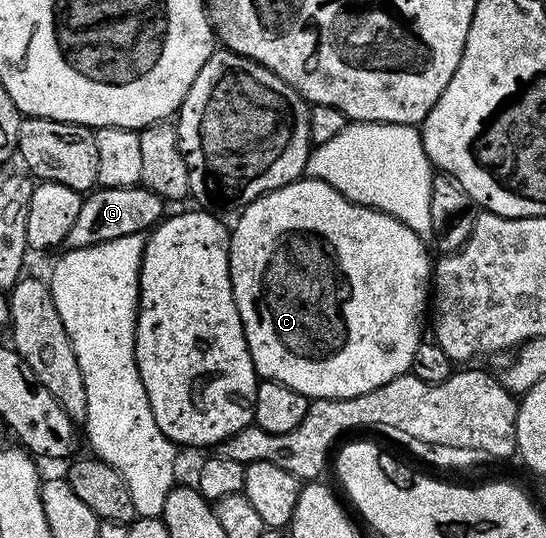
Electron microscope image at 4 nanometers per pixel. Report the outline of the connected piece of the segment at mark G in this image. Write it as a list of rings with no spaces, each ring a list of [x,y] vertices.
[[[101,188],[87,193],[82,202],[82,210],[78,210],[78,218],[74,226],[70,226],[70,234],[66,234],[63,242],[65,249],[85,248],[102,242],[114,242],[114,238],[126,238],[147,233],[165,219],[166,202],[149,188]]]

